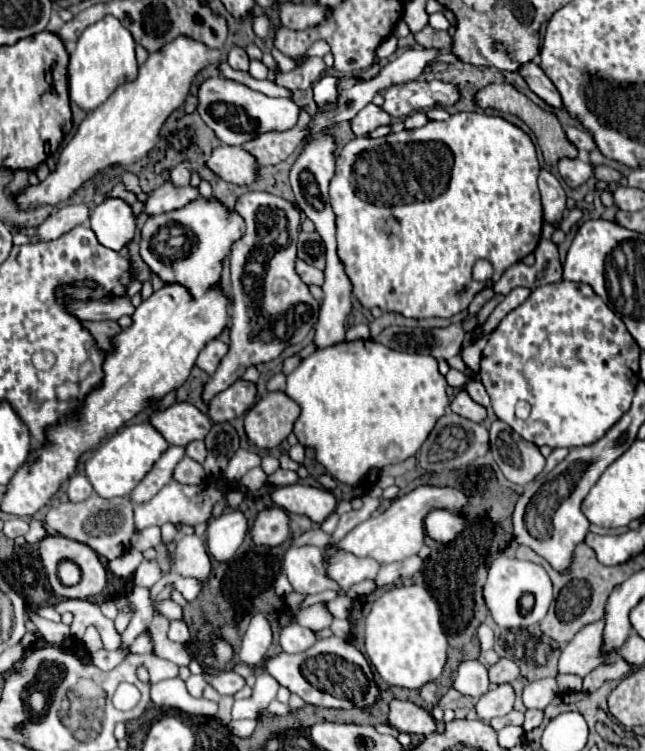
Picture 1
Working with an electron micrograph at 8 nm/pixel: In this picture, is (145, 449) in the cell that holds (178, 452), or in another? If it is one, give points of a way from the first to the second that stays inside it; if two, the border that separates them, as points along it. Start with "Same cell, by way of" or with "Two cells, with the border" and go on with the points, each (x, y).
Two cells, with the border (128, 496), (170, 446)

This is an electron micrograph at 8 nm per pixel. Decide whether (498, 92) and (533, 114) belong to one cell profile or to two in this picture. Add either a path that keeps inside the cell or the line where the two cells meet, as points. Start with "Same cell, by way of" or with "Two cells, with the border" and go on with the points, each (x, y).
Same cell, by way of (514, 104)

